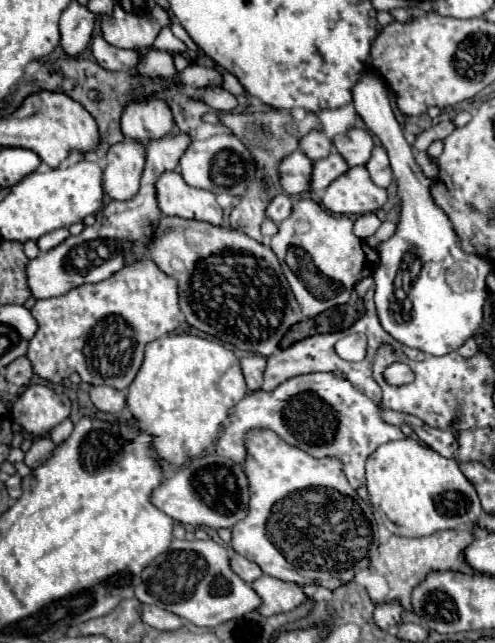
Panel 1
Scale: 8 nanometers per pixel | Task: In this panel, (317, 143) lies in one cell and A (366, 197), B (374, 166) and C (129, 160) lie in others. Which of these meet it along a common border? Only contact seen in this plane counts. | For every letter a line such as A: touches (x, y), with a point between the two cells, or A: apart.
A: apart
B: apart
C: apart

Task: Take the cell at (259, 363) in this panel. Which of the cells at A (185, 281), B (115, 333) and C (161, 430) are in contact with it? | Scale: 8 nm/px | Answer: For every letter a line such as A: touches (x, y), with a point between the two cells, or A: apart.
A: touches (255, 353)
B: apart
C: touches (242, 373)

